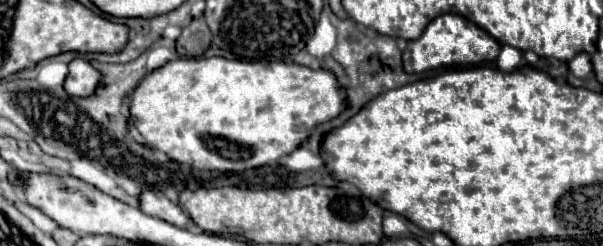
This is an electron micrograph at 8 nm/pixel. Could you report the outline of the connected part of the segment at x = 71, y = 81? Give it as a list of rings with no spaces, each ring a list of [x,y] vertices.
[[[74,59],[70,65],[70,73],[66,77],[64,89],[72,97],[88,97],[102,85],[102,75],[84,59]]]

